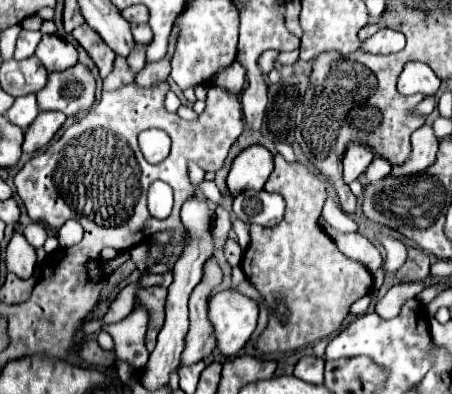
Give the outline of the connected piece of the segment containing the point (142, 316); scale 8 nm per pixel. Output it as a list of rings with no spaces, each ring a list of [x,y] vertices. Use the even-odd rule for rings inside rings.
[[[137,308],[117,324],[103,324],[103,330],[109,332],[115,340],[117,358],[133,368],[143,368],[149,358],[149,352],[143,342],[143,334],[147,332],[147,322],[149,322],[147,310]]]

